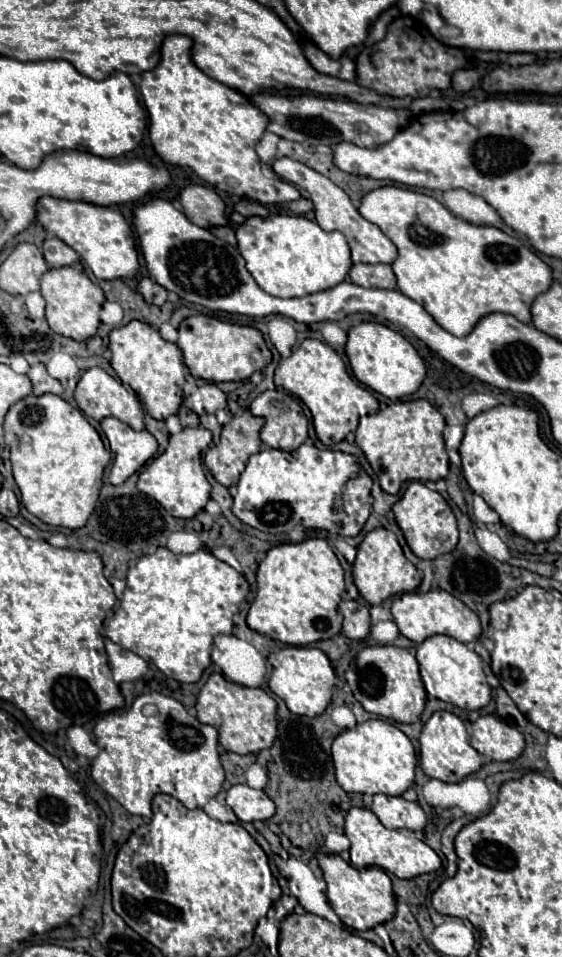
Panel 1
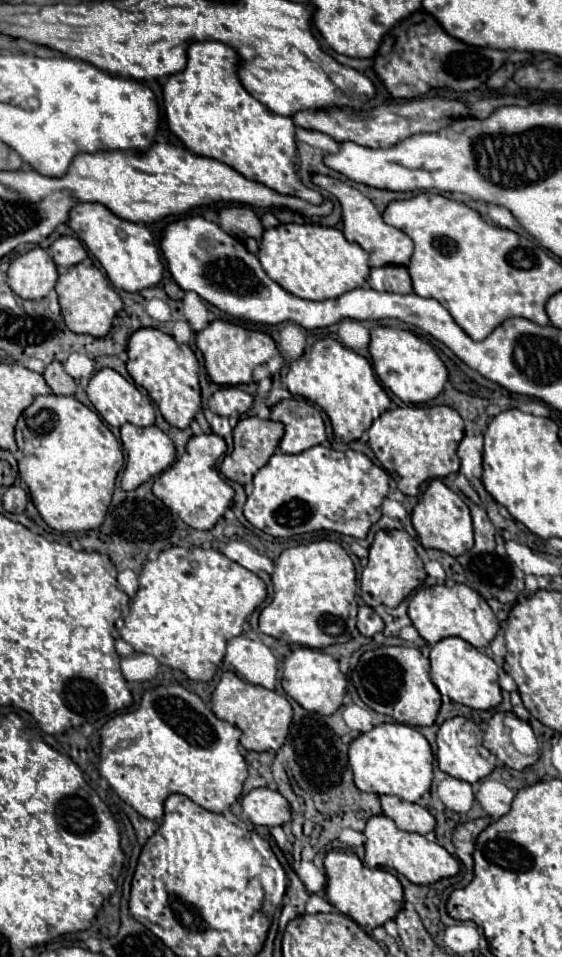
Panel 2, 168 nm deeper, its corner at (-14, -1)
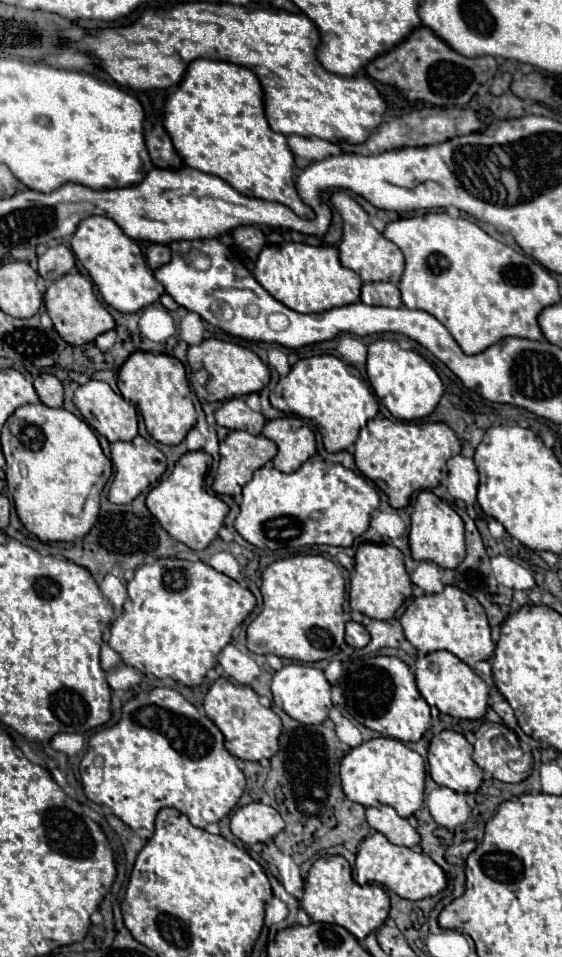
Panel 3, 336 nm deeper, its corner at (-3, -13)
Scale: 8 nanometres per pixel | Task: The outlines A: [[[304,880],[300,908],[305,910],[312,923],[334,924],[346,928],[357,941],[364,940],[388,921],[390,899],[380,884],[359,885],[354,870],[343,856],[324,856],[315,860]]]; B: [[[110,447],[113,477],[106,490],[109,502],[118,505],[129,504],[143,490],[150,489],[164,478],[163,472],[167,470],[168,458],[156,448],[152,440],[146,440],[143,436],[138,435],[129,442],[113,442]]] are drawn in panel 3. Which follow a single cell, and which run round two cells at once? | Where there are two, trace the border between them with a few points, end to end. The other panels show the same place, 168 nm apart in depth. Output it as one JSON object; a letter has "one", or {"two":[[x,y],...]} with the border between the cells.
{"A":"one","B":"one"}

